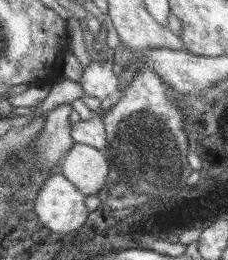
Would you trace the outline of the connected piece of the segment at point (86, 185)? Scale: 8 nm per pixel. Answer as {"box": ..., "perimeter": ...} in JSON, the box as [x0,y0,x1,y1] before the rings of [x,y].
{"box":[57,143,108,197],"perimeter":[[[73,143],[61,158],[57,173],[85,197],[101,190],[108,175],[107,165],[99,150]]]}

